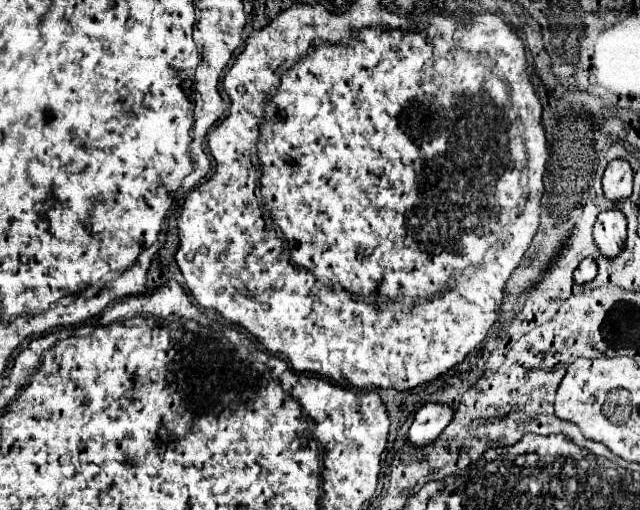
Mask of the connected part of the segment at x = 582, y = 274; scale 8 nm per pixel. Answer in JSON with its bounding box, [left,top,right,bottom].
[574,257,598,283]

